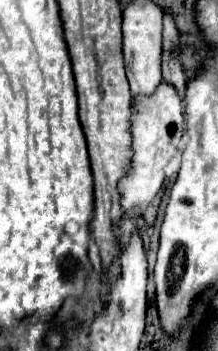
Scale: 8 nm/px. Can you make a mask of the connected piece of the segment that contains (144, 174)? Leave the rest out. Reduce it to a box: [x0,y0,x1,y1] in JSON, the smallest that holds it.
[120,84,184,212]

